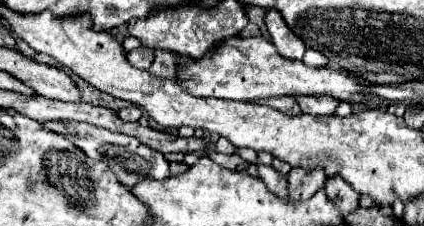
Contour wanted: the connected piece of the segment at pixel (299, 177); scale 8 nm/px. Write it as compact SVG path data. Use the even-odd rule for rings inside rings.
M293 168L287 174L289 180L289 196L293 200L305 200L311 198L311 194L317 192L317 188L323 188L325 184L325 172L323 170L301 170Z

